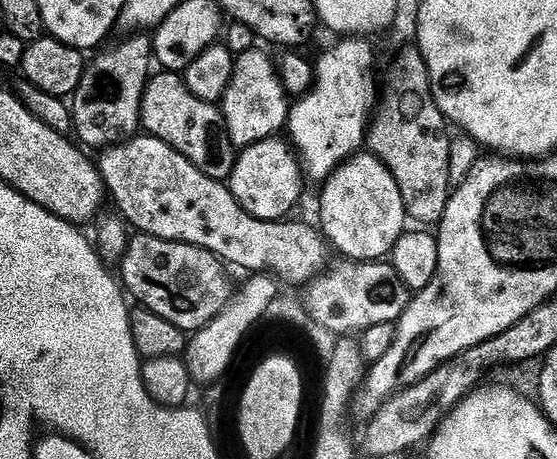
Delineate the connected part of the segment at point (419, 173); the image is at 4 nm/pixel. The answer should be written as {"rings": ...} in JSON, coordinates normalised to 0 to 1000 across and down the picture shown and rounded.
{"rings":[[[738,98],[697,146],[689,163],[689,218],[673,227],[664,251],[664,266],[657,288],[657,320],[666,336],[693,359],[693,368],[707,386],[715,412],[722,420],[725,455],[741,488],[768,490],[761,486],[788,488],[797,471],[804,444],[808,410],[808,316],[811,303],[797,288],[801,261],[797,248],[786,237],[776,200],[776,170],[768,163],[768,135],[758,124],[752,100]]]}

